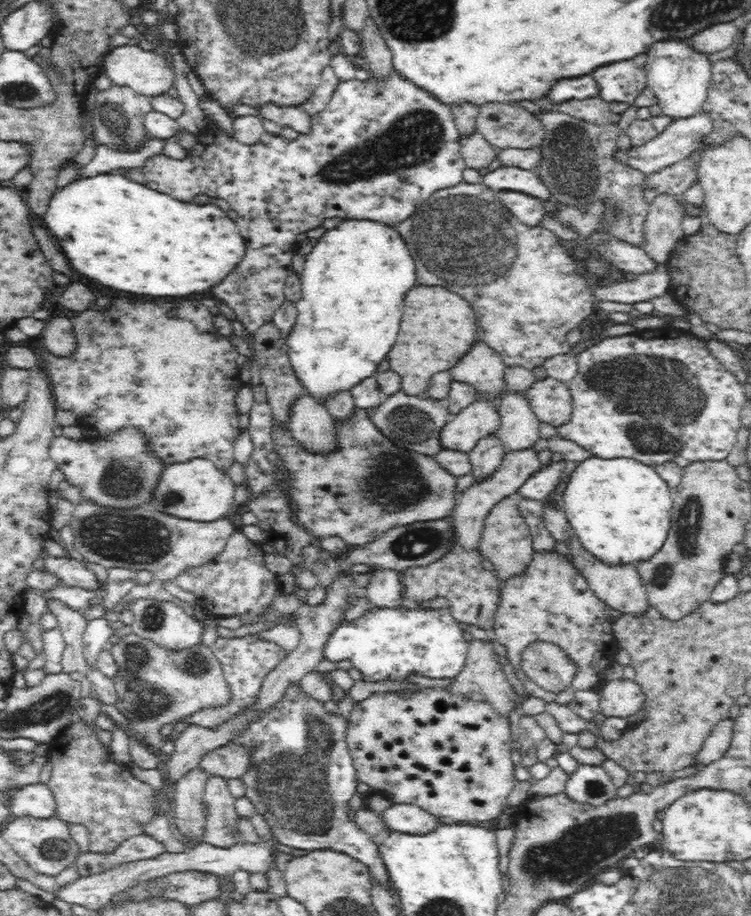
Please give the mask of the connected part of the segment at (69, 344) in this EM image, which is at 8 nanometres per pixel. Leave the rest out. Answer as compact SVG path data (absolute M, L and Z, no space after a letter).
M58 316L58 318L52 318L50 322L46 322L42 338L45 348L57 356L70 354L76 348L72 320L64 318L64 316Z

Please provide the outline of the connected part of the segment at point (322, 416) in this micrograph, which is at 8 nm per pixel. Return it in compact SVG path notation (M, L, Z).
M309 393L300 394L290 406L288 429L308 450L326 452L334 448L335 419L328 409Z

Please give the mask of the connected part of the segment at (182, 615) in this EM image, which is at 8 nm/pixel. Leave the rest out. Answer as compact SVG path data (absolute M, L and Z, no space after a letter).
M136 599L130 608L134 614L131 632L143 638L144 641L152 640L170 650L182 650L182 648L190 648L190 646L200 643L200 632L204 628L204 621L188 615L188 612L182 606L178 606L176 602Z

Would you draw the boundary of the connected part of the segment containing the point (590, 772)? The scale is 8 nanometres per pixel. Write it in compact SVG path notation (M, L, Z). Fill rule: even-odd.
M583 763L569 775L565 788L570 799L592 806L601 806L616 798L616 791L610 774L604 768Z

